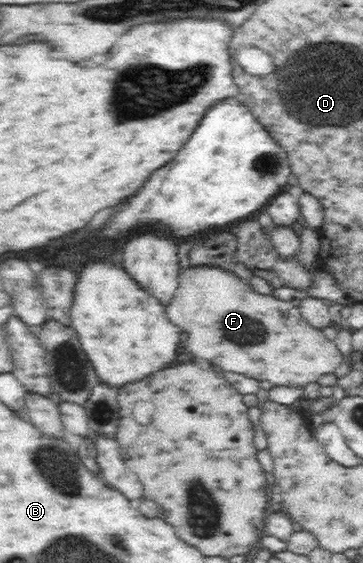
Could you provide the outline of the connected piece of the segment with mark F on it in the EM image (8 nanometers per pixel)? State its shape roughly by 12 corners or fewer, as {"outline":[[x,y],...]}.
{"outline":[[181,271],[183,350],[269,387],[344,361],[291,300],[233,272]]}

